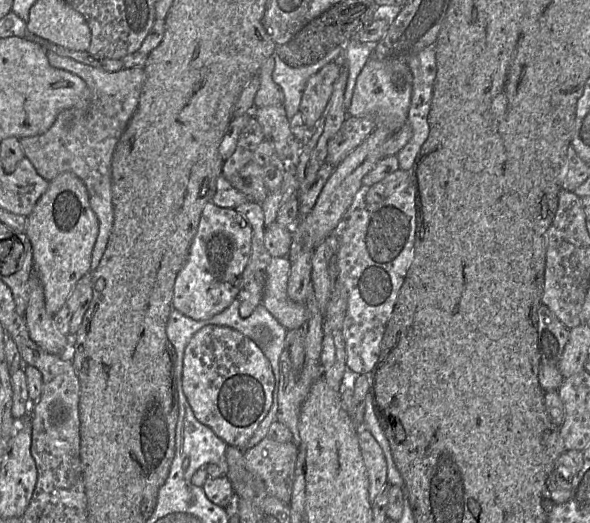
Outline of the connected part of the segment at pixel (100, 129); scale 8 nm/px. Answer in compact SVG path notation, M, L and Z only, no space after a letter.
M47 51L47 59L52 67L80 77L88 87L88 99L83 101L83 105L75 105L75 108L60 112L45 133L21 138L19 142L25 157L46 181L50 182L61 173L70 172L86 186L90 207L98 220L98 235L90 262L91 273L103 256L114 221L111 176L113 153L138 107L146 75L144 68L106 72L50 51Z

